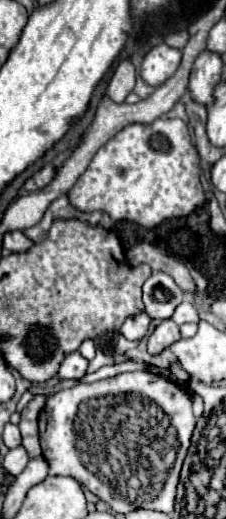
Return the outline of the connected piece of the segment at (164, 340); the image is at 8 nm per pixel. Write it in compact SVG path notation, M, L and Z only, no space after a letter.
M165 319L159 327L155 327L155 331L149 337L149 349L153 353L161 353L163 349L171 347L175 341L181 339L179 333L179 325L175 325L171 319Z

